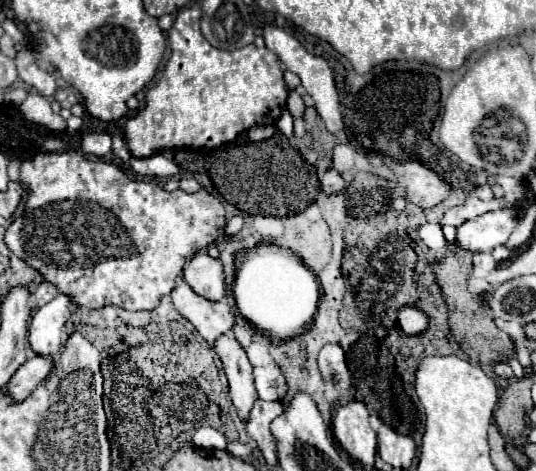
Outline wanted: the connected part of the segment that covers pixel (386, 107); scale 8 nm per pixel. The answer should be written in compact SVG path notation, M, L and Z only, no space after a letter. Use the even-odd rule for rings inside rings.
M408 60L386 62L384 66L376 66L372 70L372 78L356 94L346 90L346 80L340 76L342 68L334 68L334 72L336 72L336 86L340 90L344 124L352 130L354 138L364 148L374 152L380 150L382 154L392 156L398 162L406 160L422 162L456 190L462 188L464 192L470 192L472 188L476 188L478 184L476 170L464 164L452 152L446 152L440 146L432 144L428 138L430 136L428 132L432 132L432 124L438 116L438 100L440 100L438 80L430 66ZM418 80L420 80L420 92L418 92Z

